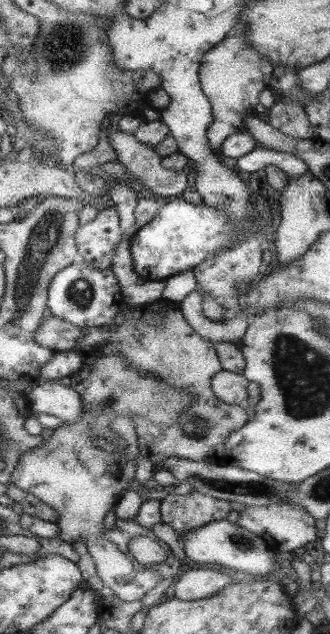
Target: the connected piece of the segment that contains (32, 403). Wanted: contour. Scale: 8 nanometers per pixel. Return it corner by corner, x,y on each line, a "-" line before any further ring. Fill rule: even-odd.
41,381
31,387
24,398
31,414
47,413
69,423
81,419
81,398
68,386

